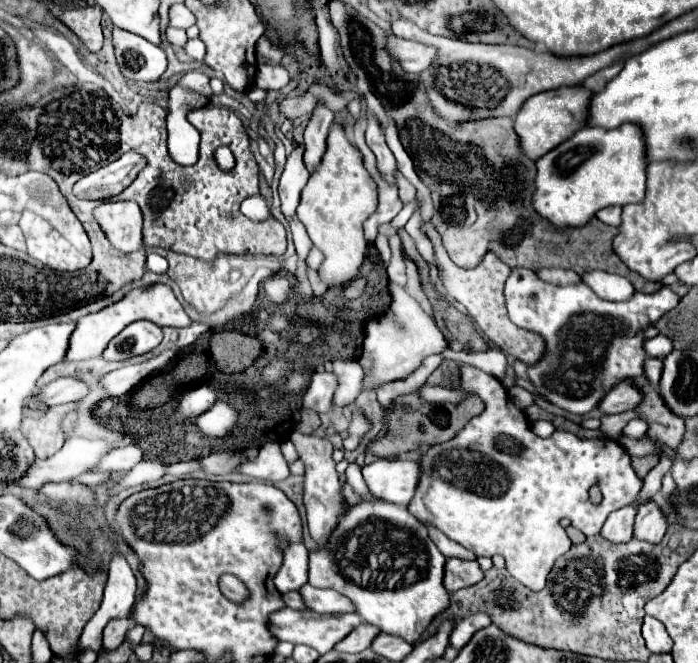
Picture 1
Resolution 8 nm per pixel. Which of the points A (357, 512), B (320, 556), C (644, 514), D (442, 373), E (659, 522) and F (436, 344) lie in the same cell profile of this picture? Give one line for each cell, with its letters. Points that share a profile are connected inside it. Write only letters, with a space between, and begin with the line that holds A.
A B
C E
D
F

